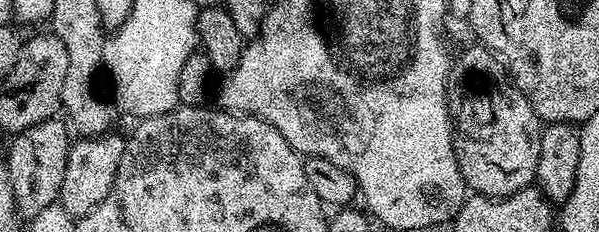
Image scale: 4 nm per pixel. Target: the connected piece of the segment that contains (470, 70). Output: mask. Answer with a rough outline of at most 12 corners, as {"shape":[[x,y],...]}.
{"shape":[[488,48],[458,56],[458,170],[473,193],[536,178],[542,121]]}

